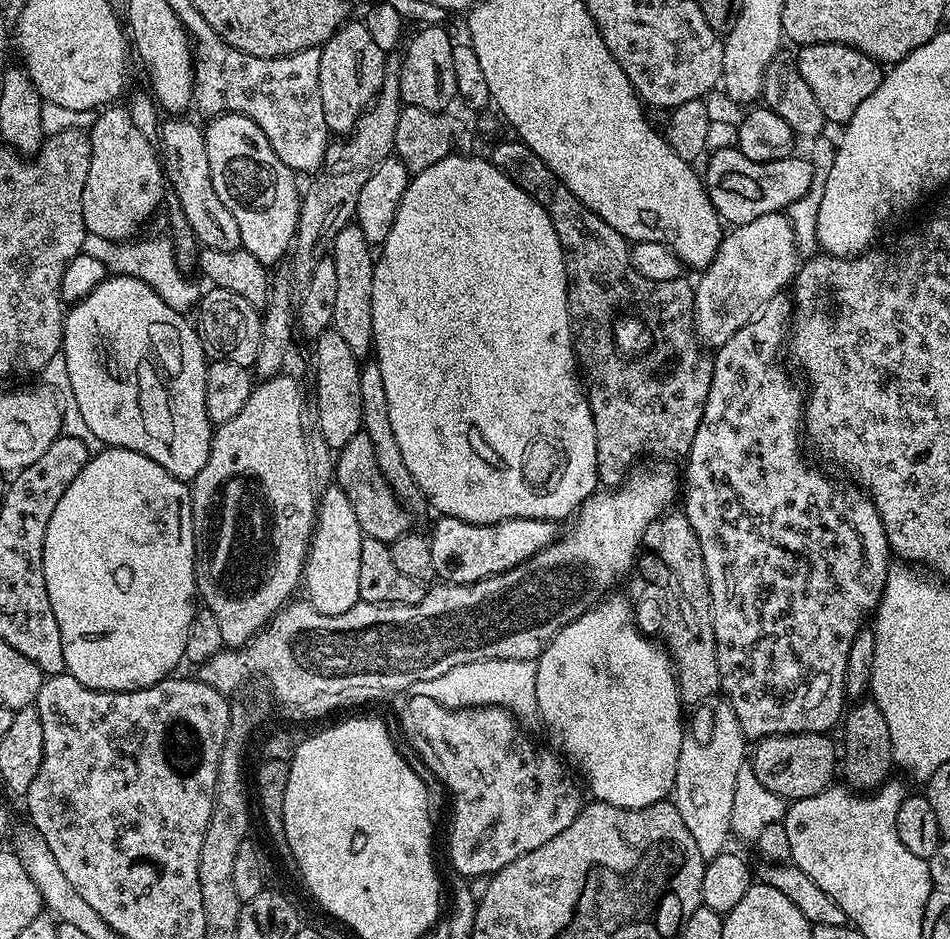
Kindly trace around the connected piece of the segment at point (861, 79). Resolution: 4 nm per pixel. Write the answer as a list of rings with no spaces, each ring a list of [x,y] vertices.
[[[806,44],[795,57],[802,79],[806,86],[810,86],[818,106],[822,106],[822,114],[829,125],[848,124],[850,118],[854,118],[854,110],[858,110],[858,106],[862,106],[862,102],[866,102],[884,81],[885,69],[880,61],[848,44]]]

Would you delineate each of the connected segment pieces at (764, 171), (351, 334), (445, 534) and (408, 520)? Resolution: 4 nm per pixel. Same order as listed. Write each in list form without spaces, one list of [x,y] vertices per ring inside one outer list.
[[[735,147],[717,148],[709,156],[712,157],[708,160],[708,169],[702,172],[704,186],[721,221],[729,225],[754,222],[754,218],[762,218],[762,214],[784,212],[810,190],[813,162],[808,158],[803,160],[800,154],[774,162],[754,162]]]
[[[354,222],[334,238],[330,259],[338,273],[338,295],[334,301],[332,328],[342,334],[342,339],[354,350],[354,358],[361,362],[373,355],[374,345],[374,270],[376,260],[373,249],[366,242],[366,234]]]
[[[440,516],[430,531],[434,570],[441,581],[449,584],[473,584],[499,572],[517,568],[538,550],[550,546],[558,535],[557,525],[550,520],[514,518],[493,524],[471,524],[462,518]]]
[[[361,430],[354,434],[354,438],[350,438],[350,442],[346,442],[346,446],[335,453],[334,484],[342,489],[346,498],[350,498],[350,506],[354,506],[358,526],[365,536],[378,538],[383,544],[390,546],[413,527],[413,513],[403,500],[393,494],[386,478],[382,478],[382,470],[378,470],[378,458],[374,458],[374,442],[370,442],[368,432]]]

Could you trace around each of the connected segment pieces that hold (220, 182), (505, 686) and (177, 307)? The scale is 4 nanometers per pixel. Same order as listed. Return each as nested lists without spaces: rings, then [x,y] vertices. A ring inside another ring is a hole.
[[[237,112],[217,115],[203,129],[206,142],[206,158],[210,158],[210,178],[214,178],[214,190],[222,198],[226,210],[234,214],[238,222],[238,234],[242,234],[244,248],[258,262],[273,266],[289,255],[296,239],[296,227],[300,217],[301,189],[296,189],[297,173],[274,154],[274,146],[262,134],[262,130],[250,118]]]
[[[479,660],[462,662],[438,678],[414,682],[413,696],[434,698],[447,708],[504,708],[521,721],[537,715],[536,711],[536,660]]]
[[[86,234],[81,251],[101,260],[111,275],[136,277],[146,282],[175,312],[189,313],[189,309],[193,309],[199,303],[202,290],[188,280],[183,269],[177,266],[176,251],[173,249],[171,237],[164,235],[138,241],[117,242]]]

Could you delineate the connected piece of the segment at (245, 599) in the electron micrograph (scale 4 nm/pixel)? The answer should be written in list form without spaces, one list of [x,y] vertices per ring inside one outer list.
[[[281,374],[264,378],[253,387],[250,398],[246,398],[246,406],[230,418],[230,422],[219,425],[212,433],[212,449],[210,458],[206,458],[206,466],[190,482],[192,494],[192,525],[196,539],[196,586],[203,607],[214,614],[218,626],[222,629],[222,642],[225,648],[243,648],[256,633],[263,630],[272,617],[293,599],[292,591],[298,588],[304,574],[304,562],[308,559],[308,546],[312,543],[312,531],[316,522],[318,507],[318,485],[312,479],[312,463],[308,453],[309,437],[304,436],[304,420],[300,415],[304,412],[304,388],[289,374]]]

